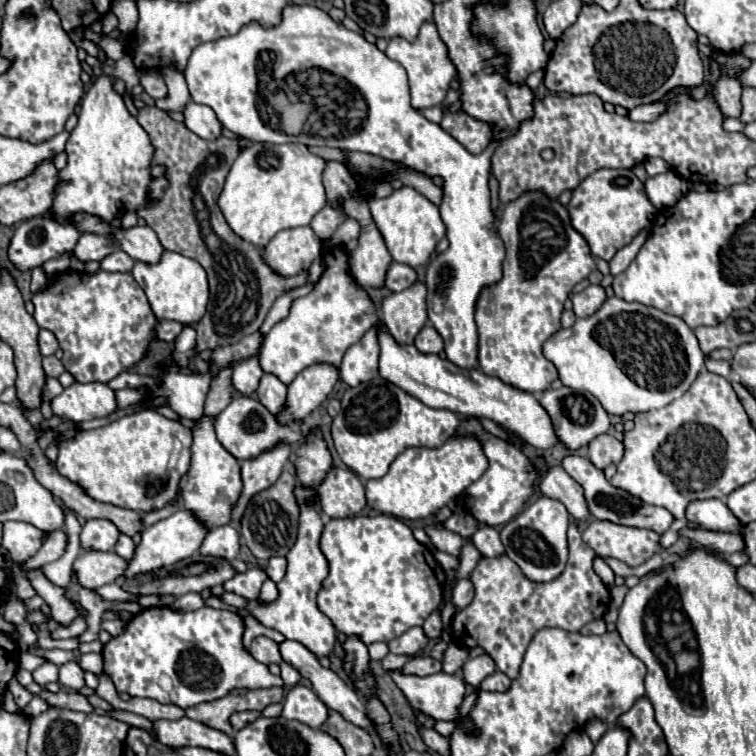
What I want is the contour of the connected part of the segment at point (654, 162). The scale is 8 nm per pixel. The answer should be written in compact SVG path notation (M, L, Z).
M649 158L649 160L645 160L645 168L647 168L649 176L655 176L655 174L661 174L661 172L667 172L669 164L661 158Z

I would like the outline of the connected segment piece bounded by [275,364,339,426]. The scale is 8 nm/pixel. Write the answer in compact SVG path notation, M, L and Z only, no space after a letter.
M313 364L305 368L287 386L285 406L281 412L275 414L275 420L283 426L291 426L293 422L303 420L329 396L337 378L339 372L331 364Z

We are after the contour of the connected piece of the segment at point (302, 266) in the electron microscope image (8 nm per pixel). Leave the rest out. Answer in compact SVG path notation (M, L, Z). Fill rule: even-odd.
M309 226L281 230L265 248L263 262L277 274L291 278L307 270L321 256L321 240Z

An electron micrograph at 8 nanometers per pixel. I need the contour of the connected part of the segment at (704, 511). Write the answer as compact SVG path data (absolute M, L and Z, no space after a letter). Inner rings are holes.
M695 500L687 508L687 520L705 530L733 532L741 534L743 524L733 516L733 512L723 504L723 500Z

